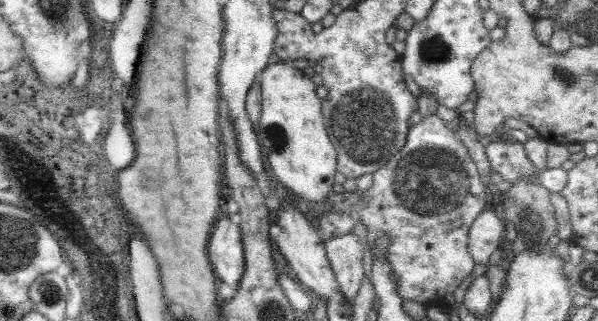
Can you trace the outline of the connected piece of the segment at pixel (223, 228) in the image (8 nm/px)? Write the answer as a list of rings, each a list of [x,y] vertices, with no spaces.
[[[225,211],[214,223],[207,254],[215,275],[232,289],[238,289],[238,283],[246,271],[243,241],[239,226],[230,221]]]

